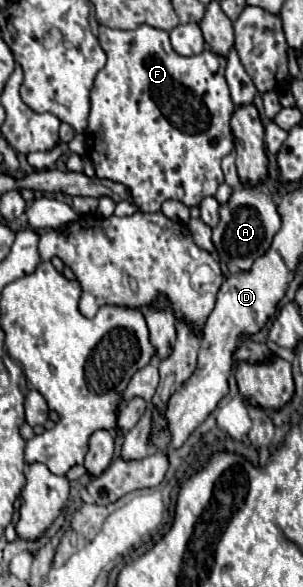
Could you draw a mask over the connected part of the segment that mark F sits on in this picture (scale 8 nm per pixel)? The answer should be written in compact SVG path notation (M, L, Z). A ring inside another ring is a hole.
M147 24L135 28L135 30L113 30L107 26L99 28L99 44L107 54L107 64L105 68L99 70L95 84L91 88L91 114L89 114L89 126L85 130L85 148L87 156L91 158L97 178L121 182L123 186L129 186L129 194L133 194L131 202L139 208L139 212L159 212L161 204L169 198L183 202L185 206L193 208L197 206L205 196L213 196L217 192L217 186L223 182L223 172L221 172L221 160L233 150L233 134L229 128L229 118L235 110L235 104L229 96L229 88L225 82L225 58L219 54L213 54L211 50L205 50L197 56L181 56L173 50L169 42L169 34L165 30L151 28Z

